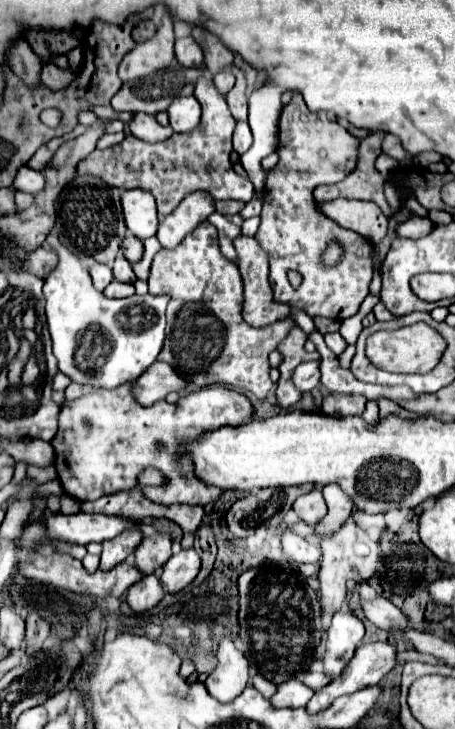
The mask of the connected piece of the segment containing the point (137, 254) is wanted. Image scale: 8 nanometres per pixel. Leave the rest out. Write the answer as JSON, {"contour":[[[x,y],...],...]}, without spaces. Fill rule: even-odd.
{"contour":[[[126,234],[126,238],[122,240],[122,254],[126,256],[126,260],[134,264],[134,262],[138,262],[142,258],[142,252],[144,252],[142,240],[138,240],[132,234]]]}

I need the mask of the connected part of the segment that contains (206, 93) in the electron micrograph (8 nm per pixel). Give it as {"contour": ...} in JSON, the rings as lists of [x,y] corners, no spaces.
{"contour":[[[200,78],[194,96],[202,104],[202,122],[196,130],[188,134],[172,134],[168,140],[158,144],[146,144],[136,136],[128,134],[120,144],[108,150],[90,152],[84,160],[80,160],[76,172],[102,178],[104,182],[120,190],[144,188],[152,192],[160,216],[170,214],[180,204],[180,200],[192,190],[208,190],[216,200],[234,198],[248,202],[254,194],[254,186],[250,180],[236,176],[232,168],[230,152],[236,120],[232,118],[224,96],[216,90],[210,78]]]}

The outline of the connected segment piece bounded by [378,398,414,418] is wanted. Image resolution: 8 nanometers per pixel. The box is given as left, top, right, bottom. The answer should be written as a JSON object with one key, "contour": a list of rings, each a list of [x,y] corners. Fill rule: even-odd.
{"contour":[[[378,398],[378,406],[380,406],[380,416],[386,416],[386,414],[396,414],[400,418],[414,418],[414,412],[406,412],[404,408],[396,406],[392,400],[388,398]]]}

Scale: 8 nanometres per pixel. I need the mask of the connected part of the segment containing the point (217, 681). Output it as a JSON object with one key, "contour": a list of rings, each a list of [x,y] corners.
{"contour":[[[222,638],[218,646],[218,666],[204,680],[208,692],[220,702],[232,702],[248,684],[248,660],[230,638]]]}

